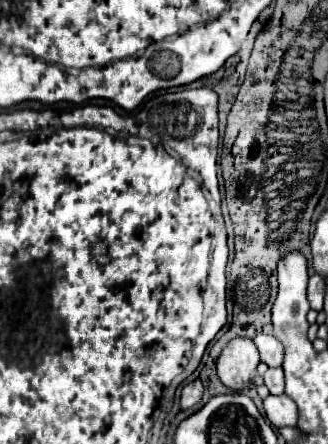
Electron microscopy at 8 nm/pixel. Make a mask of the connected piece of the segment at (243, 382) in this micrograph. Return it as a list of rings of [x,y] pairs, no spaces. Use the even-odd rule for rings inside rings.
[[[233,338],[217,358],[217,376],[227,388],[241,392],[251,382],[257,366],[259,352],[253,340]]]

